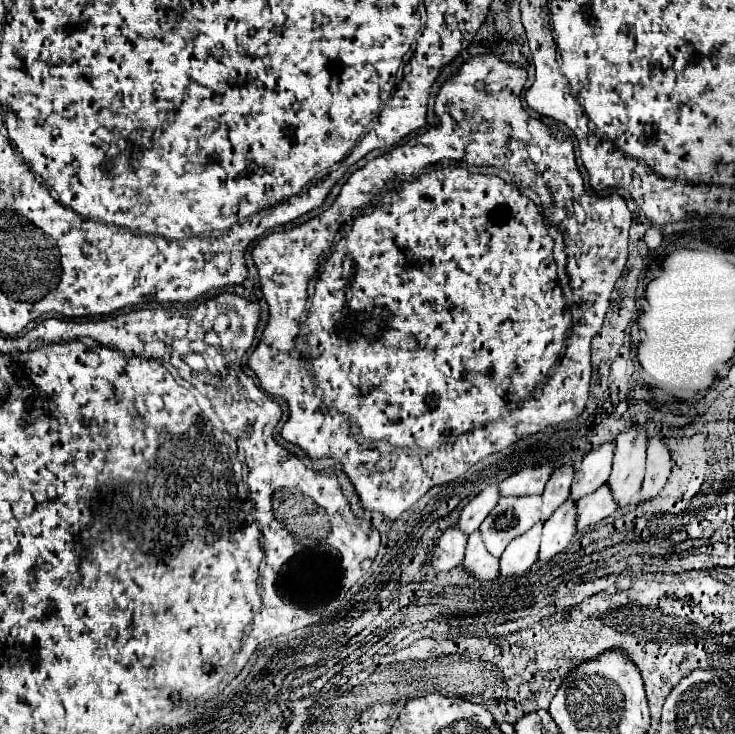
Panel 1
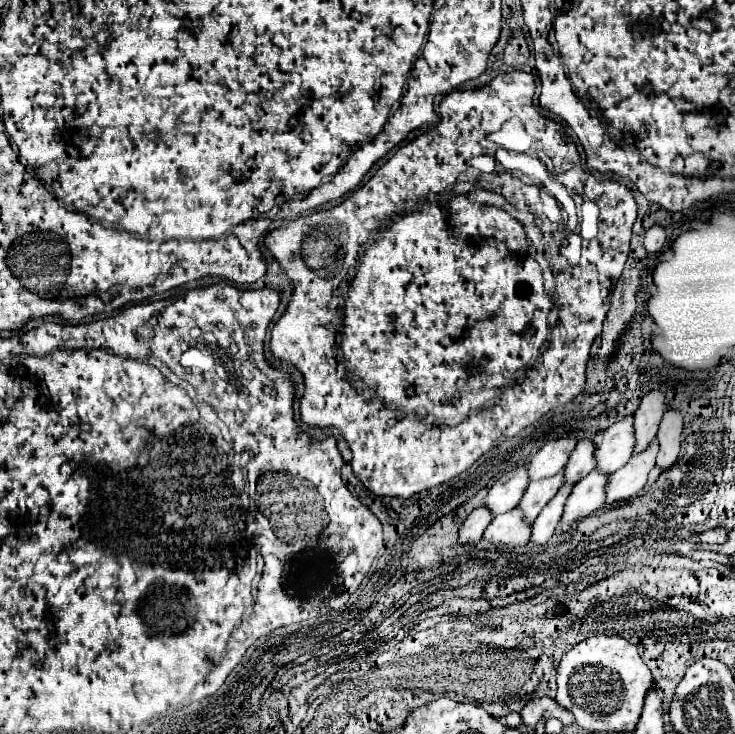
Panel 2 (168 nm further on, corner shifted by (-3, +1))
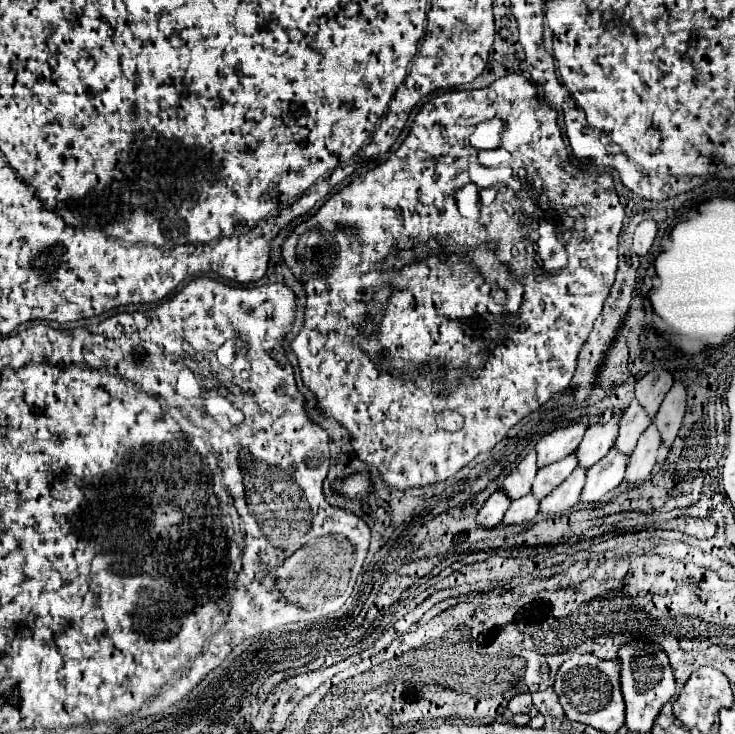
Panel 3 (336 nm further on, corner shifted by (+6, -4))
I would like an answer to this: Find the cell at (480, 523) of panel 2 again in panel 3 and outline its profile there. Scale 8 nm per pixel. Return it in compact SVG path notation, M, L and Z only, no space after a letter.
M497 490L495 494L491 494L491 498L485 502L481 512L477 514L477 522L481 522L485 528L493 528L503 520L509 506L511 506L511 498L507 496L507 492Z

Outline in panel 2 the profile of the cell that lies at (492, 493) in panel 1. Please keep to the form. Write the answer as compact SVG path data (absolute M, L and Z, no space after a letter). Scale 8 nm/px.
M526 467L512 469L504 473L488 491L486 495L486 509L490 515L502 515L504 511L510 511L516 507L520 495L524 493L524 487L528 487L528 477L526 477Z

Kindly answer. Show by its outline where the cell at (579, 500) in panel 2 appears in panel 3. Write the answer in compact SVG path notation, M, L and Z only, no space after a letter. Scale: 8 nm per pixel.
M611 448L603 460L589 468L587 482L581 492L581 502L599 502L607 492L615 490L625 476L627 462L629 456L621 454L617 448Z

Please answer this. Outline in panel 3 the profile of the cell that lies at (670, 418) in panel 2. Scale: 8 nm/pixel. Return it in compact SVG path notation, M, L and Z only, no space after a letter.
M675 382L655 416L655 426L663 436L663 444L671 446L673 440L677 438L677 432L681 428L681 420L685 414L685 406L687 406L687 390L681 382Z

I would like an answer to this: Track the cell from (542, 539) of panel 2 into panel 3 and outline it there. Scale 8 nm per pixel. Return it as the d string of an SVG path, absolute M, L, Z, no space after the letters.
M577 466L563 484L559 484L549 496L545 496L541 500L541 512L555 516L555 514L563 514L563 512L571 510L575 504L579 504L579 494L585 486L585 474L587 474L587 468Z

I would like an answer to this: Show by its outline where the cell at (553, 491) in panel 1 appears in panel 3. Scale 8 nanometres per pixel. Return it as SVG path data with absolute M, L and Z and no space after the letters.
M613 416L607 424L589 426L581 446L577 448L579 466L591 468L613 448L619 434L619 422L621 422L621 416Z

